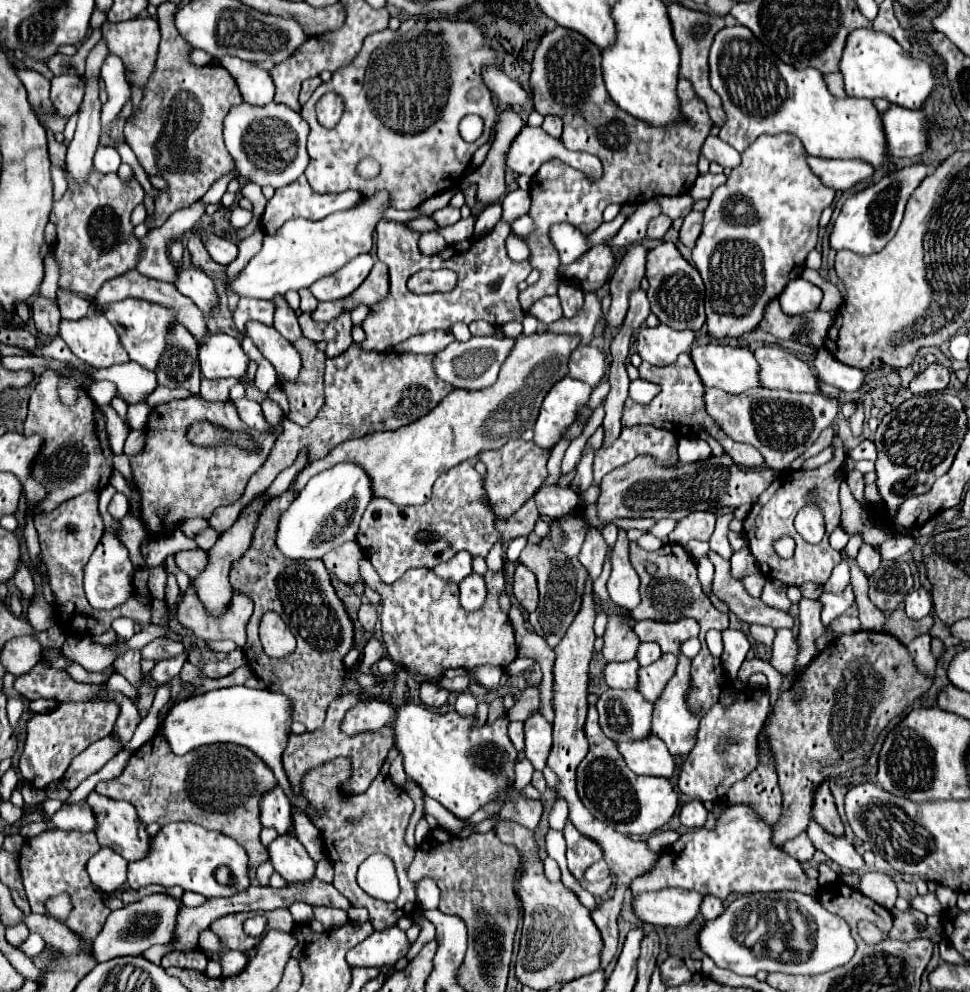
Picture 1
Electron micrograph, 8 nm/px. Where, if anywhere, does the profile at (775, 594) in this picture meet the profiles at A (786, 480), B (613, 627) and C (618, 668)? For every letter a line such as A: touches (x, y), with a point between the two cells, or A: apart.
A: touches (779, 581)
B: apart
C: apart

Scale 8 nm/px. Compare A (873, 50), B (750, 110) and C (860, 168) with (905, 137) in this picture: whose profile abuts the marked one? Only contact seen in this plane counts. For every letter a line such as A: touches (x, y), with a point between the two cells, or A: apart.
A: touches (905, 108)
B: touches (884, 136)
C: apart

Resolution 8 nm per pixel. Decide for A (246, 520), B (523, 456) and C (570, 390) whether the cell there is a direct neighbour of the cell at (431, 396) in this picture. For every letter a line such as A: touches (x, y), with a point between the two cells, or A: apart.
A: touches (242, 511)
B: apart
C: apart

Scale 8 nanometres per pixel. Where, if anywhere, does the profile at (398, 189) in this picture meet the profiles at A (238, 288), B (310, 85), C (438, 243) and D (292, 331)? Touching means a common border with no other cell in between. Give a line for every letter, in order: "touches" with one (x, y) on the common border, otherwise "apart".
A: touches (379, 192)
B: touches (311, 94)
C: apart
D: apart

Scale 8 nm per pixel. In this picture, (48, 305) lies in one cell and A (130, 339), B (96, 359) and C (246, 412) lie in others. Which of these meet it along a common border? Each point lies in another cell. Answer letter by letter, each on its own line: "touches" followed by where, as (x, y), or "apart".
A: apart
B: touches (58, 327)
C: apart

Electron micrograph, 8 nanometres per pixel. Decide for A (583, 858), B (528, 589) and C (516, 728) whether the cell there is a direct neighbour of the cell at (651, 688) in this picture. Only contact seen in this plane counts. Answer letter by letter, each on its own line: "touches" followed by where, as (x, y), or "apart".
A: apart
B: apart
C: apart

